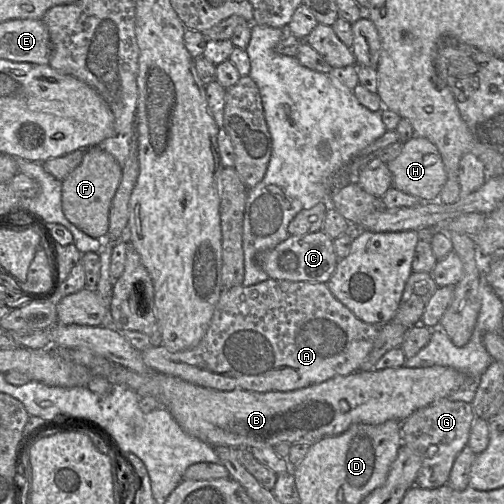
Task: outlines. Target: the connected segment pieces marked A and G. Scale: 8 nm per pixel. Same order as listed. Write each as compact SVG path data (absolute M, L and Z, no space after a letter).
M269 278L252 286L241 285L223 289L206 334L194 348L172 352L160 345L140 352L144 363L155 371L204 388L259 393L287 392L358 371L374 347L380 326L365 323L357 318L334 297L327 283Z
M442 398L418 409L401 423L403 445L416 451L422 459L415 485L434 489L447 483L456 457L468 443L475 418L471 404Z

